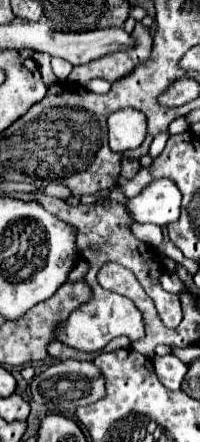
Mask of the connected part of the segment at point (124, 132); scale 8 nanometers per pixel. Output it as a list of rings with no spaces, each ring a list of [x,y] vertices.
[[[124,108],[108,118],[110,148],[114,152],[126,152],[138,148],[146,138],[146,118],[140,110]]]

